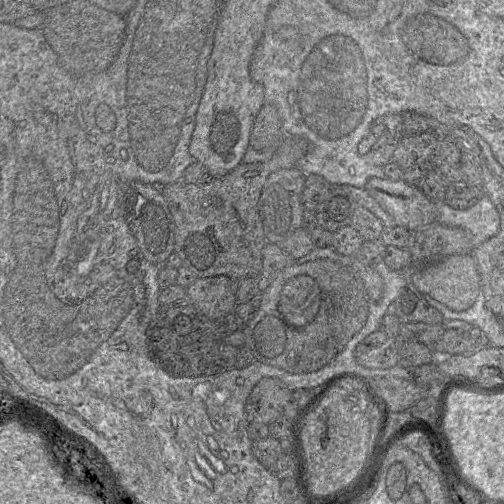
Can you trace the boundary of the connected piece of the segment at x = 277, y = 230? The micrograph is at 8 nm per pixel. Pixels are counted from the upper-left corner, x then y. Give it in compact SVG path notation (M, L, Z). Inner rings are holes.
M291 168L278 170L267 178L259 199L259 214L268 243L280 245L293 232L303 227L305 208L302 193L306 177L300 169Z

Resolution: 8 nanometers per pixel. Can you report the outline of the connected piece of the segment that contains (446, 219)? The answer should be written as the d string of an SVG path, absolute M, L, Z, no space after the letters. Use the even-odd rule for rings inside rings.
M486 194L475 205L465 210L454 209L444 201L434 202L437 222L467 231L473 248L496 235L500 229L498 210Z

